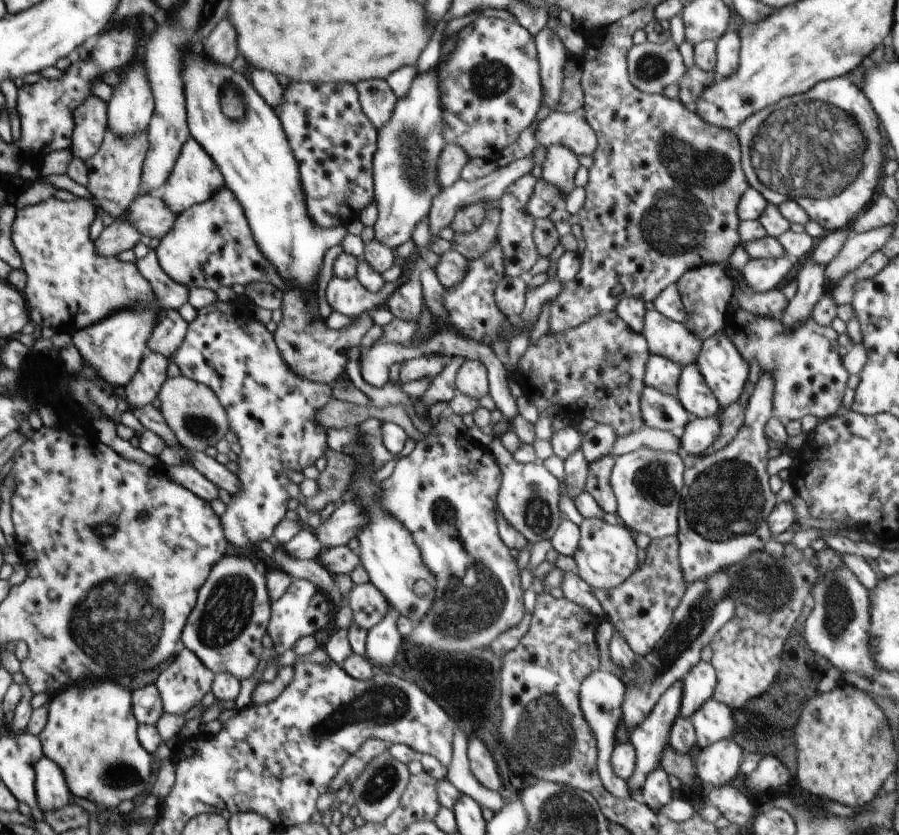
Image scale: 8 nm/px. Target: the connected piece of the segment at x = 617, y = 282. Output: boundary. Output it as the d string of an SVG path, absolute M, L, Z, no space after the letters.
M654 7L639 8L632 14L607 26L606 36L600 38L596 44L586 46L583 51L586 60L581 76L581 87L585 100L582 112L588 124L596 133L598 146L592 154L594 164L589 168L589 181L584 187L585 203L575 217L575 221L582 229L586 247L582 253L578 254L581 264L578 274L570 282L563 284L560 294L552 301L549 320L550 333L561 333L569 328L576 328L576 326L585 323L597 314L614 311L616 305L626 297L638 297L646 302L653 302L666 287L676 284L687 270L703 264L728 263L734 248L742 244L738 232L740 218L737 213L737 206L743 194L748 190L749 184L741 167L741 148L735 132L707 123L698 116L698 113L688 111L679 100L670 99L664 93L653 95L639 91L630 82L629 70L627 69L627 52L633 45L633 34L638 29L644 29L654 19Z

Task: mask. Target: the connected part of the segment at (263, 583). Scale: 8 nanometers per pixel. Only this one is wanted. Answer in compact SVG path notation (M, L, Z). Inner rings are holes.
M241 552L224 555L212 567L197 598L182 633L183 646L195 652L214 674L230 673L240 680L249 679L266 652L262 637L271 619L266 563Z

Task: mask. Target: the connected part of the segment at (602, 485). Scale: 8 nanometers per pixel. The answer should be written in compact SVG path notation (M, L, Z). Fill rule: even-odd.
M610 454L590 463L588 467L585 490L594 497L594 500L606 513L617 512L616 495L610 484L611 472L615 462L616 457Z

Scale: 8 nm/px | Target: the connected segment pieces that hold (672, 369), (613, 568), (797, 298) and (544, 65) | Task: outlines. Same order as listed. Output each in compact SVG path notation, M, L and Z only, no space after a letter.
M650 355L647 360L644 384L667 395L678 396L682 367L660 355Z
M584 519L579 526L581 539L574 558L578 565L578 576L592 589L610 591L620 586L639 567L638 547L632 534L622 524L610 524L604 519Z
M811 256L803 260L801 272L796 276L797 292L779 316L779 321L788 331L797 329L809 319L817 300L827 291L825 266L816 264Z
M546 25L535 37L544 104L554 112L562 92L563 68L569 55L557 32Z

